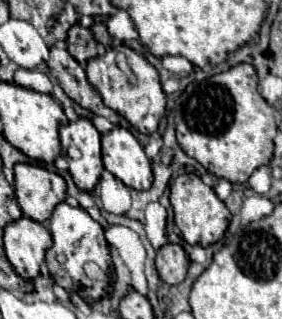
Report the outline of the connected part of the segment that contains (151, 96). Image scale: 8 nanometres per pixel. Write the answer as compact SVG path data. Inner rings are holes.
M120 46L118 48L120 52L126 54L126 60L128 60L128 66L132 70L132 74L136 76L136 84L130 84L128 82L128 76L116 66L114 62L114 56L116 56L116 50L108 50L104 56L96 56L92 58L88 64L86 64L86 76L90 80L90 84L102 94L102 100L108 108L116 110L118 114L122 114L134 128L138 128L142 134L154 134L158 130L158 124L166 112L166 94L160 86L160 78L158 78L158 72L156 68L142 56L138 54L136 50L128 48L128 46Z

